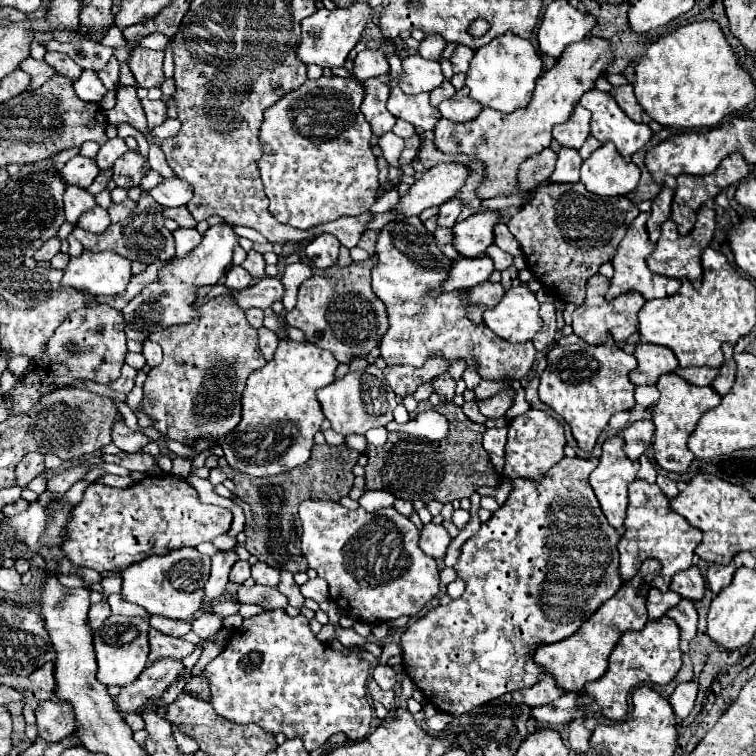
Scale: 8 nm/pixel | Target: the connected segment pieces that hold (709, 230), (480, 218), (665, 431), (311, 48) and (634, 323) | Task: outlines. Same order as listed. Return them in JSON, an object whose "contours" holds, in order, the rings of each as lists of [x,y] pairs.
{"contours":[[[[700,207],[698,211],[698,217],[696,217],[696,225],[692,229],[692,233],[688,235],[678,235],[676,231],[676,225],[672,219],[664,221],[662,223],[662,233],[660,233],[660,239],[656,243],[656,249],[654,253],[646,259],[648,263],[648,269],[652,273],[658,273],[658,275],[666,275],[666,277],[674,277],[674,279],[688,279],[692,281],[692,285],[698,289],[700,283],[702,283],[702,263],[700,263],[700,255],[702,255],[702,249],[708,247],[712,235],[714,235],[714,225],[716,225],[716,213],[714,209],[710,207]]],[[[478,211],[472,217],[456,223],[452,227],[452,245],[454,249],[468,257],[480,257],[486,253],[486,247],[494,243],[494,225],[498,223],[498,213]]],[[[676,373],[660,377],[656,387],[660,391],[660,399],[658,399],[656,407],[652,409],[652,421],[656,425],[654,443],[652,443],[654,461],[666,471],[684,473],[690,467],[690,463],[694,461],[694,455],[686,447],[686,441],[688,441],[686,437],[692,433],[692,429],[696,427],[696,421],[702,417],[702,413],[706,413],[708,409],[720,405],[722,397],[712,387],[690,385],[682,377],[676,377]]],[[[354,1],[352,5],[348,5],[346,9],[336,7],[336,9],[318,9],[314,15],[306,17],[302,21],[302,43],[298,47],[298,57],[304,65],[308,63],[316,63],[320,67],[332,69],[332,67],[342,67],[344,61],[348,59],[348,53],[352,51],[352,47],[360,41],[360,35],[370,19],[370,5],[368,3],[360,3]]],[[[594,275],[588,279],[586,285],[586,299],[584,303],[574,311],[574,323],[572,329],[574,333],[584,339],[590,345],[600,345],[606,341],[606,333],[614,337],[614,341],[626,341],[636,329],[638,329],[638,311],[646,303],[640,293],[624,293],[624,297],[606,301],[604,295],[608,291],[608,279],[602,275]]]]}

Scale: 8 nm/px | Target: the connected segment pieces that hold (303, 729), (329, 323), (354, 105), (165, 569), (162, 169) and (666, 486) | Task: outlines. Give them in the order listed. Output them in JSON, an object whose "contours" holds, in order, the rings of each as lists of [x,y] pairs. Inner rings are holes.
{"contours":[[[[278,609],[244,619],[242,629],[232,631],[224,651],[206,665],[204,675],[210,683],[212,705],[220,717],[238,725],[254,723],[268,733],[284,733],[288,739],[300,737],[304,741],[304,747],[308,751],[314,751],[336,733],[344,733],[348,735],[348,739],[360,741],[370,731],[372,707],[366,699],[370,663],[360,661],[360,653],[364,651],[354,647],[348,657],[340,655],[338,651],[316,639],[304,615],[290,617],[286,611]]],[[[370,257],[350,267],[332,265],[332,269],[316,269],[310,261],[308,265],[314,269],[314,277],[300,285],[298,303],[286,313],[290,327],[302,329],[310,343],[330,351],[338,363],[350,363],[352,357],[366,357],[388,331],[384,303],[372,295],[370,287],[370,269],[374,263],[376,257]]],[[[320,77],[306,79],[298,89],[288,91],[280,101],[266,109],[260,125],[262,157],[258,161],[260,179],[270,199],[270,213],[286,225],[310,229],[324,221],[336,221],[342,215],[360,215],[374,203],[378,183],[376,157],[370,149],[372,133],[364,131],[364,115],[360,111],[364,85],[354,77]]],[[[194,547],[176,549],[166,555],[150,555],[122,571],[122,599],[144,607],[150,615],[192,621],[202,605],[204,583],[210,575],[210,557]]],[[[150,143],[150,153],[148,153],[148,163],[154,171],[158,171],[162,177],[174,177],[172,169],[168,169],[166,161],[164,161],[164,153],[160,149],[160,145],[156,143]]],[[[662,477],[662,479],[656,479],[656,485],[662,489],[662,493],[664,493],[668,499],[676,497],[676,493],[678,493],[678,489],[676,489],[676,483],[674,483],[672,479],[666,479],[666,477]]]]}

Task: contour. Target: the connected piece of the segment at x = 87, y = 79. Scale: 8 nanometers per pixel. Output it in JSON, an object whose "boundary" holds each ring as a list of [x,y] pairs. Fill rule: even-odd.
{"boundary":[[[84,71],[80,75],[78,81],[74,81],[74,89],[76,89],[76,95],[82,99],[82,101],[88,101],[88,103],[98,103],[104,99],[104,95],[108,93],[106,87],[102,85],[102,81],[98,79],[96,71]]]}

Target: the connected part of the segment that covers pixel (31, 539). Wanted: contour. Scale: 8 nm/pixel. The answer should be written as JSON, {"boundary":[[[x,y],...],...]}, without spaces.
{"boundary":[[[38,499],[32,501],[24,513],[20,513],[16,517],[6,517],[8,527],[14,529],[34,551],[40,549],[38,539],[40,539],[40,533],[44,531],[44,521],[46,521],[46,513],[44,513],[42,505],[38,503]]]}

